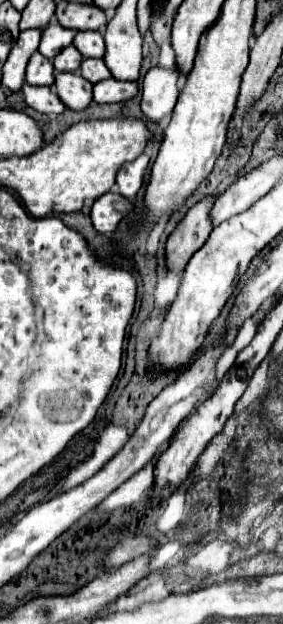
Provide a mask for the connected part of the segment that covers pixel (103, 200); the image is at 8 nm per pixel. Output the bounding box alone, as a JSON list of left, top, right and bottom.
[92,193,134,233]

